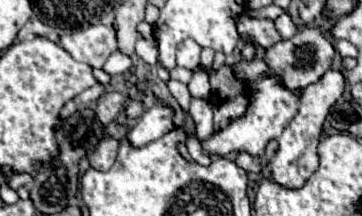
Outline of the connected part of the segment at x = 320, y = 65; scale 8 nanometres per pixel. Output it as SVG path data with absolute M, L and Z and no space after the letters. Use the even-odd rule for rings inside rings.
M304 27L290 41L278 41L264 53L264 61L282 77L282 83L292 91L302 91L306 85L316 83L332 65L334 47L318 29Z

